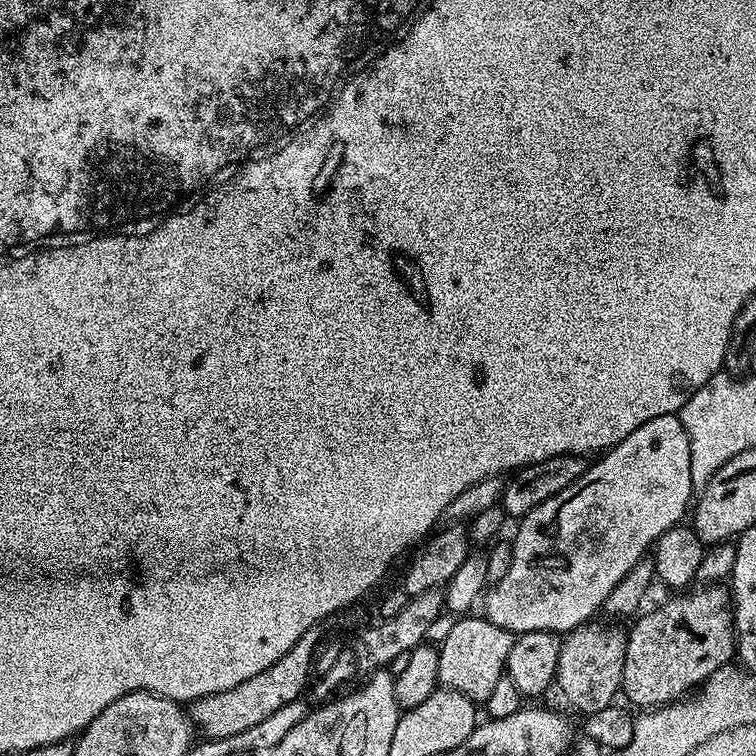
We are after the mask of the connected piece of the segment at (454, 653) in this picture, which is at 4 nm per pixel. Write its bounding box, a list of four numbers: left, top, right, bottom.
[438,614,513,702]

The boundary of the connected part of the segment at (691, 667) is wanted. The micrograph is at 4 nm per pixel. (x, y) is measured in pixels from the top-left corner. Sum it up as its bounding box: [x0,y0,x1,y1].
[620,586,737,710]

